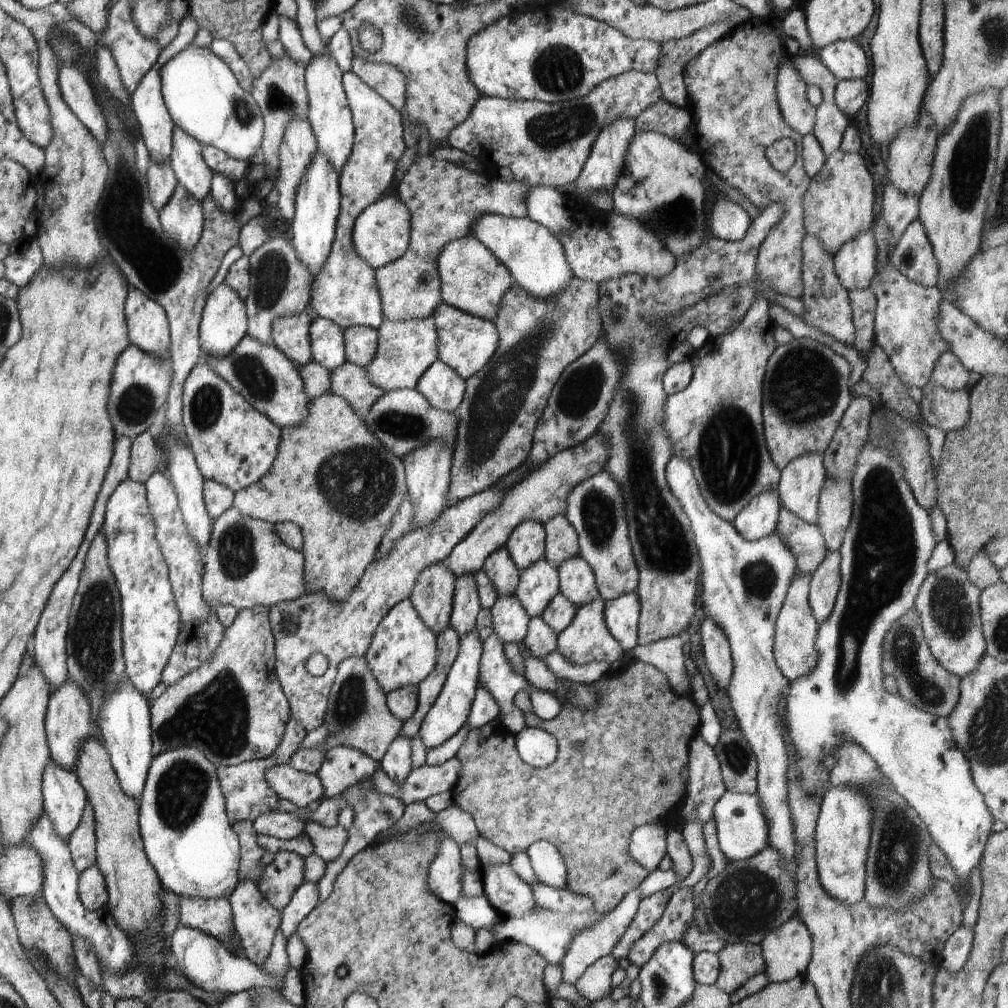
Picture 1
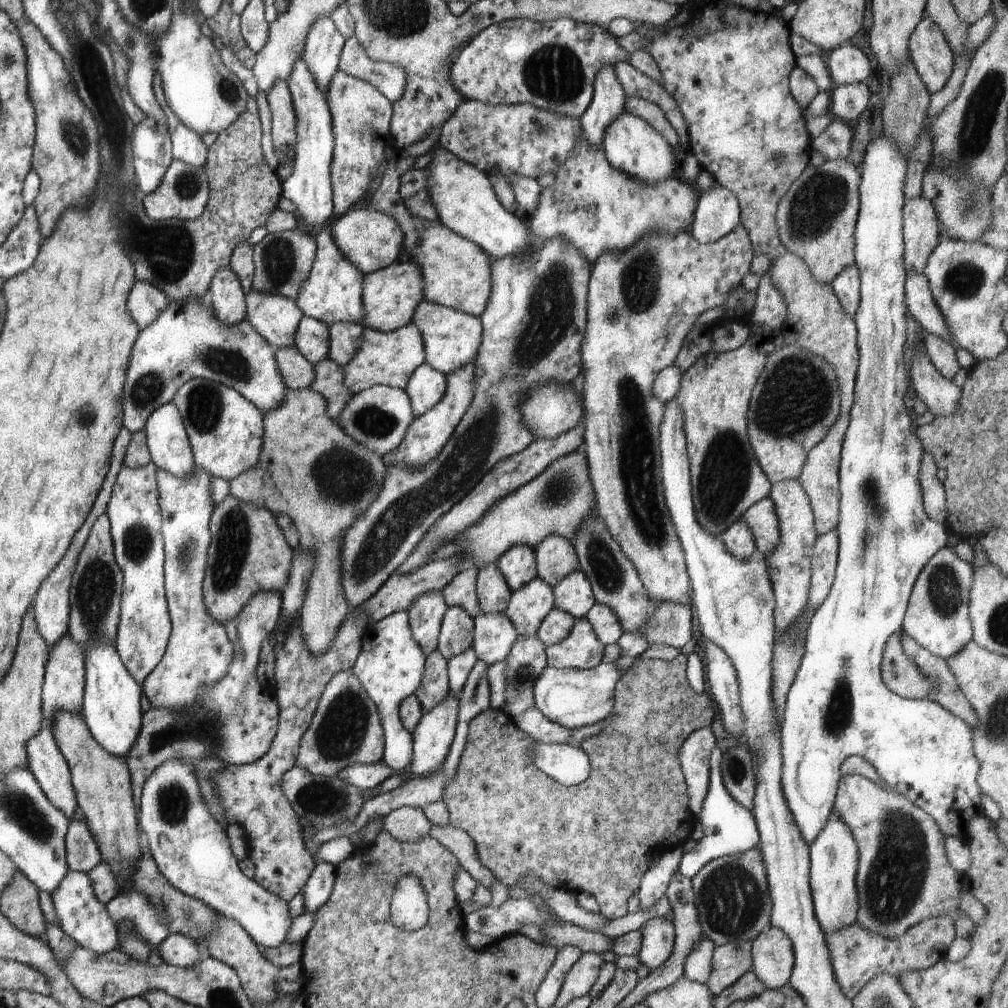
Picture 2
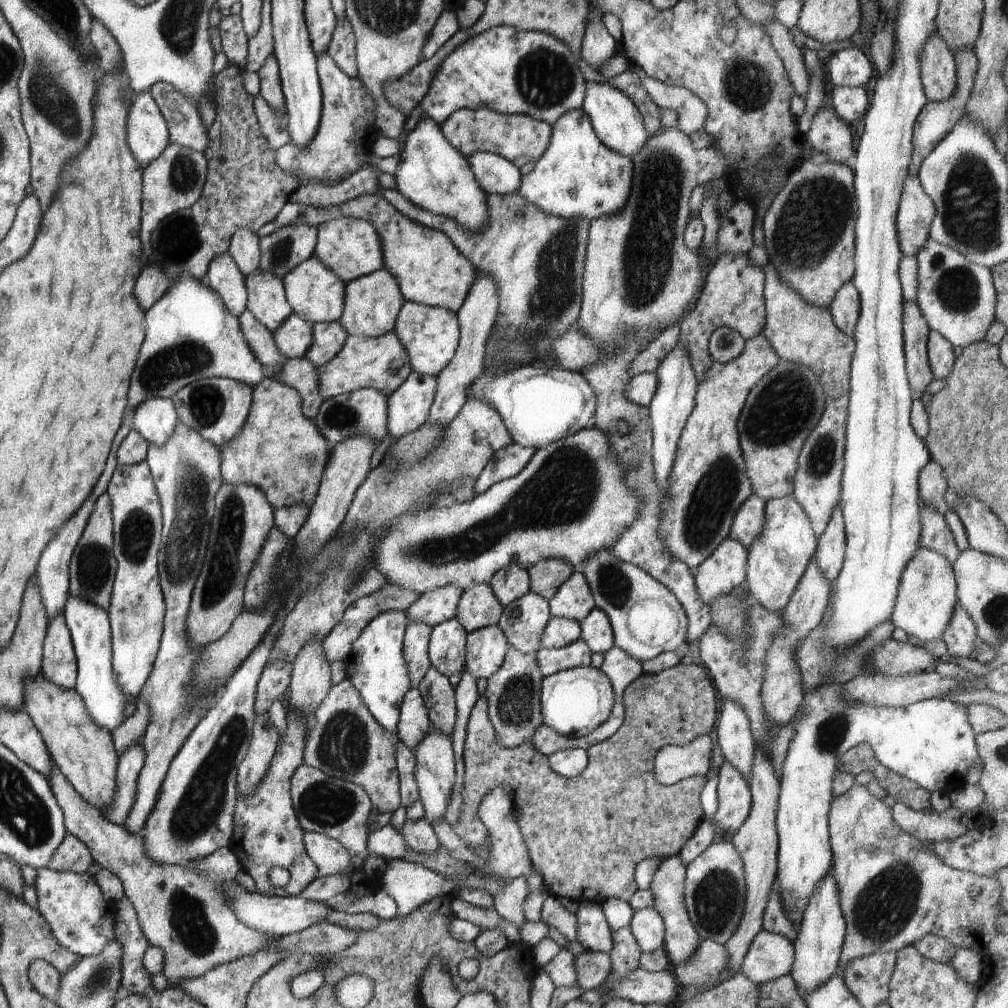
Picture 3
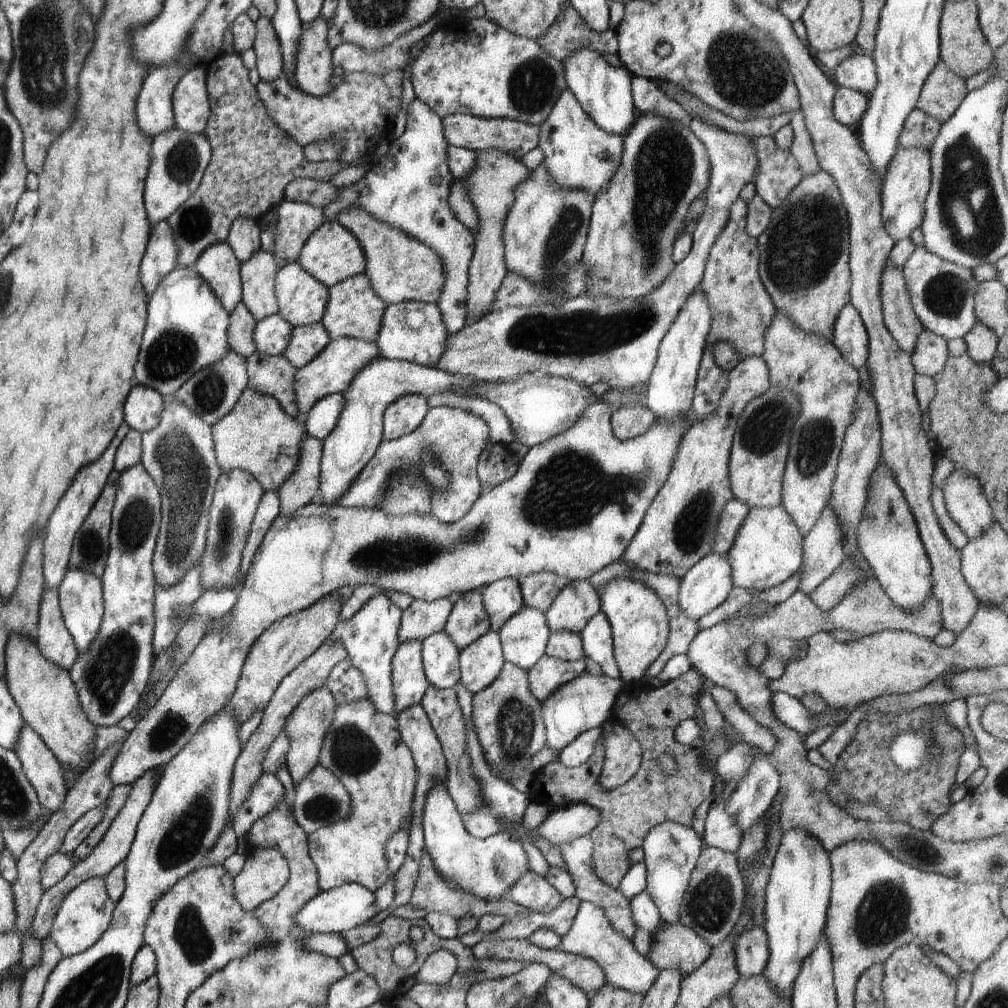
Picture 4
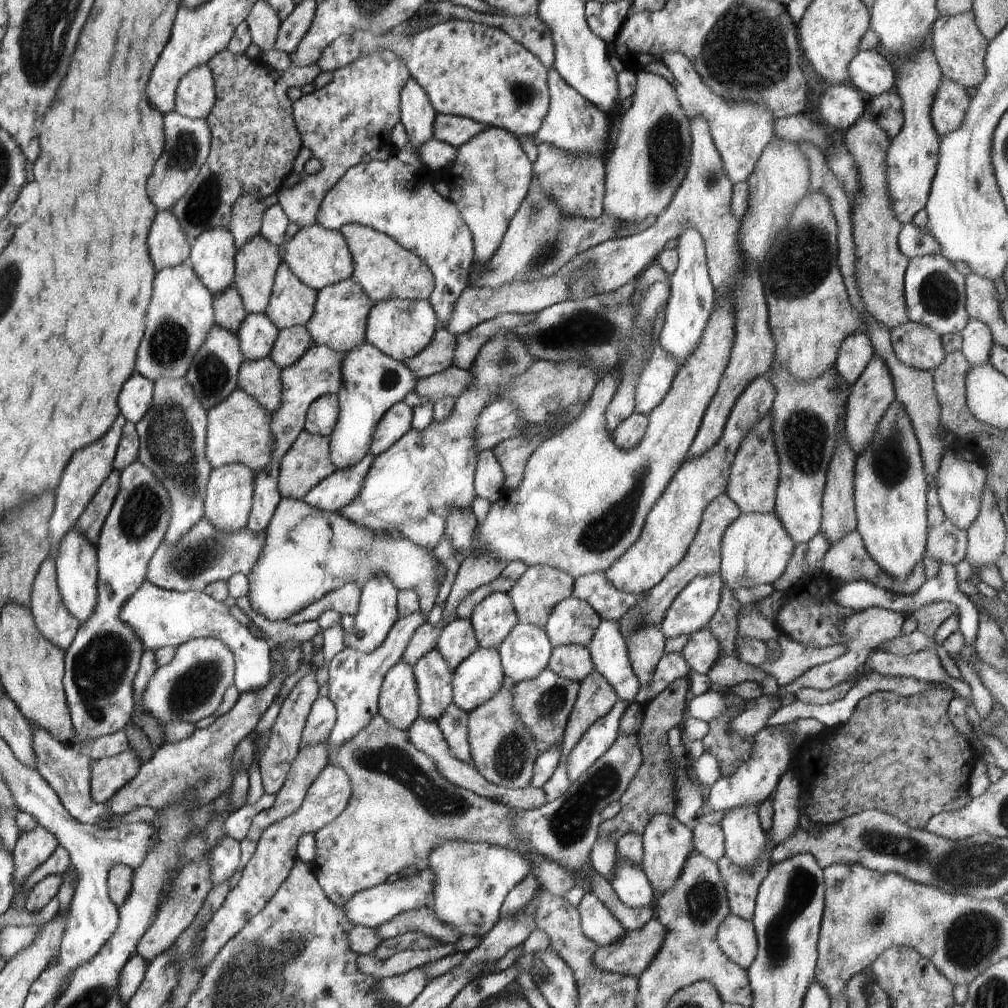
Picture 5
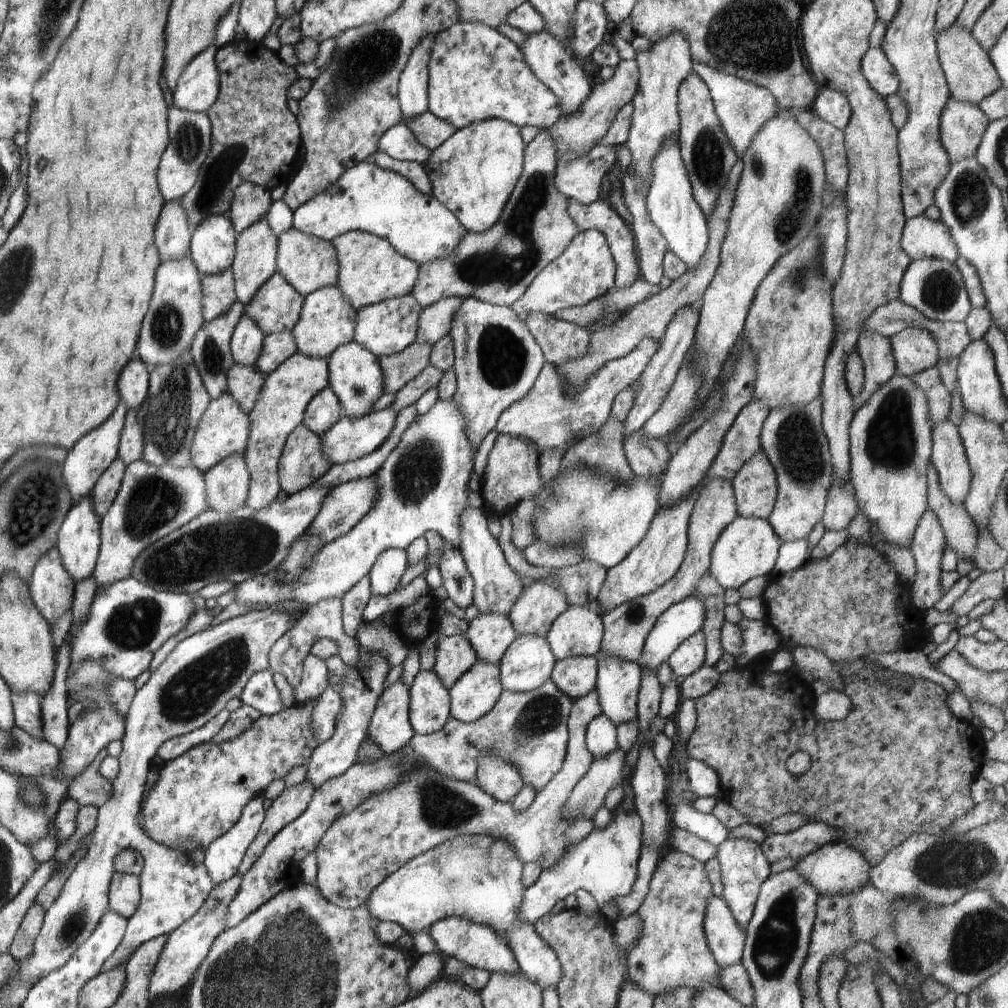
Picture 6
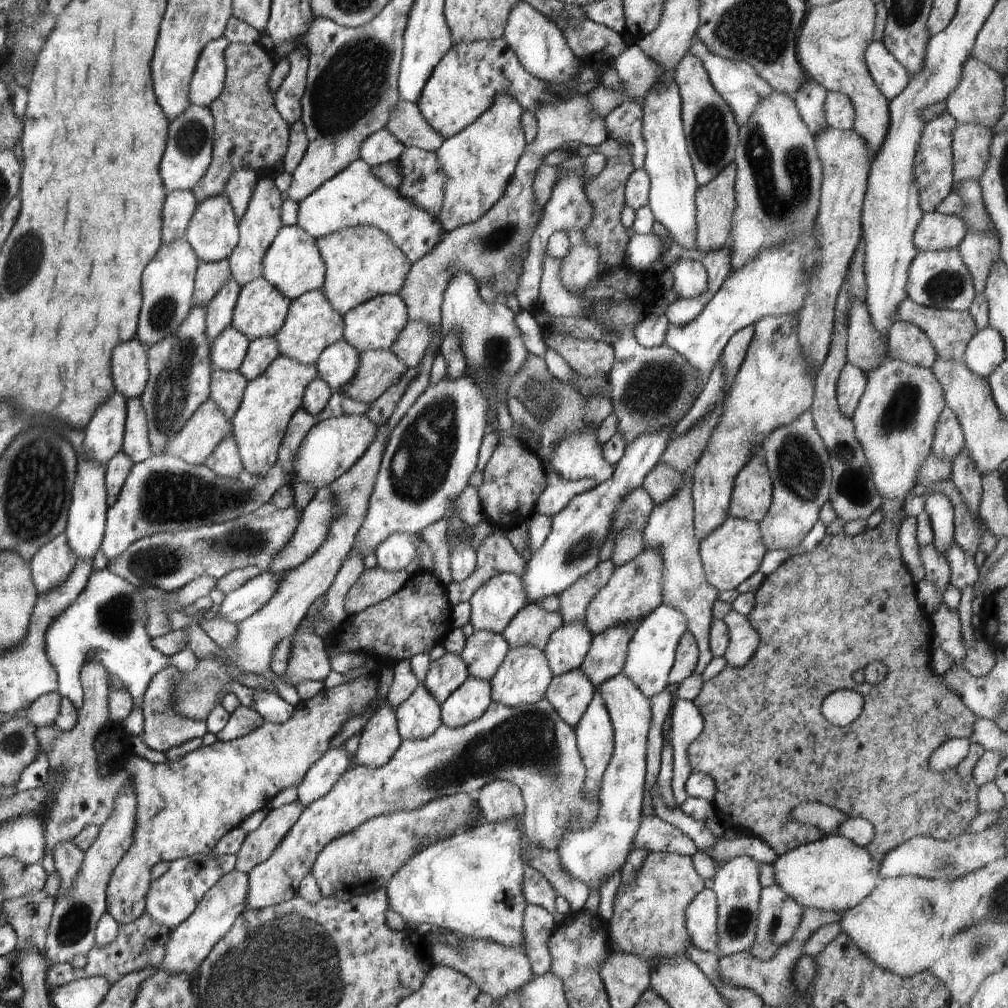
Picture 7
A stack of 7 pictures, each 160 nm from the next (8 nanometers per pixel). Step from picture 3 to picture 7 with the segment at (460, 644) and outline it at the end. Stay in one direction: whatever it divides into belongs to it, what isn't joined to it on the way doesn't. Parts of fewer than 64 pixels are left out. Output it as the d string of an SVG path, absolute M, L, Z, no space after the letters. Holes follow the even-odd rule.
M420 685L395 710L398 732L402 740L420 740L434 734L442 725L441 705Z

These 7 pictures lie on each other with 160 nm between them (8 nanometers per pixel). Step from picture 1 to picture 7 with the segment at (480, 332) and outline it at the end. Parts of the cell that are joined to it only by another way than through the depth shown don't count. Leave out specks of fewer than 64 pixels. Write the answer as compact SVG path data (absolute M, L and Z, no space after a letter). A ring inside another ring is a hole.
M397 294L378 295L343 314L343 340L362 351L384 350L394 344L396 337L409 321L408 309Z

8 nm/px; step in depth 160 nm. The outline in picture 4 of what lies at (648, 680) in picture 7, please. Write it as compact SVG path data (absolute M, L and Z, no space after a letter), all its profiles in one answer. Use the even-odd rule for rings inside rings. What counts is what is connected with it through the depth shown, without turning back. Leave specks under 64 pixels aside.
M708 554L680 579L679 609L686 618L697 621L718 608L728 598L732 587L727 556Z

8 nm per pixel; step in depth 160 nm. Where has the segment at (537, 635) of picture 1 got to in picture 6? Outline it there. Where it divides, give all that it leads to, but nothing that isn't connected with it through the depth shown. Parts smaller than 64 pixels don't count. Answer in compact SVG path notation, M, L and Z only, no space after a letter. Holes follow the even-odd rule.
M480 755L477 763L476 785L498 802L512 802L525 785L510 763L494 755Z

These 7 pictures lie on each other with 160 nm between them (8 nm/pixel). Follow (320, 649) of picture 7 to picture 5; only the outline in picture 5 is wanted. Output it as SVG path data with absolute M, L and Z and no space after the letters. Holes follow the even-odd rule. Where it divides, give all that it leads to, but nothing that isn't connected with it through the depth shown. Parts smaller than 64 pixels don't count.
M316 670L310 671L300 677L288 696L281 702L281 707L270 730L269 743L266 750L263 752L263 757L259 762L259 772L261 773L264 793L276 794L284 781L287 779L286 775L290 770L292 762L296 758L301 741L301 734L309 715L312 703L319 697L318 683L316 683Z

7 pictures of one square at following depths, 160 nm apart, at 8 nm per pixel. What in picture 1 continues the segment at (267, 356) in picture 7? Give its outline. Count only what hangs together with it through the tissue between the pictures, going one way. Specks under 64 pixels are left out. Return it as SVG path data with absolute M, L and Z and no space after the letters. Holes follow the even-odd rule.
M362 326L344 327L342 336L346 342L346 361L355 366L370 366L378 350L378 330Z

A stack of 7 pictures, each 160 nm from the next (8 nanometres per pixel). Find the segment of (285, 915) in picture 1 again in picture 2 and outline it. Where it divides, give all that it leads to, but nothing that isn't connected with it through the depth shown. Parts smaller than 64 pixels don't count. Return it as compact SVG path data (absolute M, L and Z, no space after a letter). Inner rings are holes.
M318 863L310 878L303 886L304 896L302 912L318 911L324 906L333 891L337 868L332 863Z

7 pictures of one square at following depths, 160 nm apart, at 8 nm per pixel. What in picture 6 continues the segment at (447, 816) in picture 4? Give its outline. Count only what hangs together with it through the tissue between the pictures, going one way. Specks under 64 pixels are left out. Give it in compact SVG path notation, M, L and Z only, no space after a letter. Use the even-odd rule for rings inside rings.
M448 917L435 922L428 930L439 951L444 955L454 956L454 958L465 962L466 965L482 968L490 973L494 971L517 973L520 971L508 945L489 926L465 921L458 917Z

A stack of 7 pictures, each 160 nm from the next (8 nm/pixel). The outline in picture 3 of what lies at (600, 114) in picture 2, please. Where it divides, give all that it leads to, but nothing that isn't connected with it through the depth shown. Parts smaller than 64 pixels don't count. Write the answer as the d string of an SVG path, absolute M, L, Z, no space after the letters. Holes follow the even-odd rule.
M589 1L588 4L581 58L599 73L603 69L603 64L612 55L616 55L615 40L603 23L602 17L605 15L603 10L599 9L594 1Z

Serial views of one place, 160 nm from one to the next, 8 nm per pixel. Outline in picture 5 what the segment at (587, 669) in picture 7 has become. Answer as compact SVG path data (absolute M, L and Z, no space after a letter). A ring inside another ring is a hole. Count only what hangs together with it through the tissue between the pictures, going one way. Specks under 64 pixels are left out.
M721 494L714 498L704 509L699 522L694 540L688 547L684 558L667 575L634 605L626 614L618 620L619 629L626 639L636 629L643 625L659 626L665 616L665 612L670 608L672 601L692 582L696 577L713 575L719 572L721 567L721 540L725 530L742 514L739 506L736 506L732 499L726 494Z

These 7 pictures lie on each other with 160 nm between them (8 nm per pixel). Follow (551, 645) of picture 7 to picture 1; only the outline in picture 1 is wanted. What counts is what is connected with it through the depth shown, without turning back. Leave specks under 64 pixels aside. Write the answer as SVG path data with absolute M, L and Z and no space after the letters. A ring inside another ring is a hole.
M572 556L562 562L559 573L559 593L564 594L576 607L601 598L596 589L595 575L580 556Z

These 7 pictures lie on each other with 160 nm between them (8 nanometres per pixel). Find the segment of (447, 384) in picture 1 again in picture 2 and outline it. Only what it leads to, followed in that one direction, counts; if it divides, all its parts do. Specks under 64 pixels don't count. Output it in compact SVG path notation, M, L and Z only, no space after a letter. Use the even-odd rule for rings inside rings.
M426 363L416 368L410 375L404 390L410 399L412 414L415 418L436 406L444 395L445 388L445 376L440 371L434 370Z

